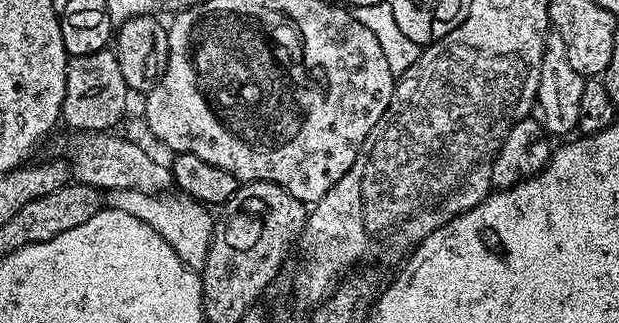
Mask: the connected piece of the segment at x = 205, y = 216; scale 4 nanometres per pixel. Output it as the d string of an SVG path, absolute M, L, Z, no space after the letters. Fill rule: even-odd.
M110 190L107 202L112 209L128 212L130 216L135 216L135 220L143 220L143 224L153 228L159 236L163 236L163 240L167 240L167 244L171 244L171 248L175 248L179 260L183 260L191 269L200 272L205 266L215 218L200 202L173 192L156 195L138 190Z

